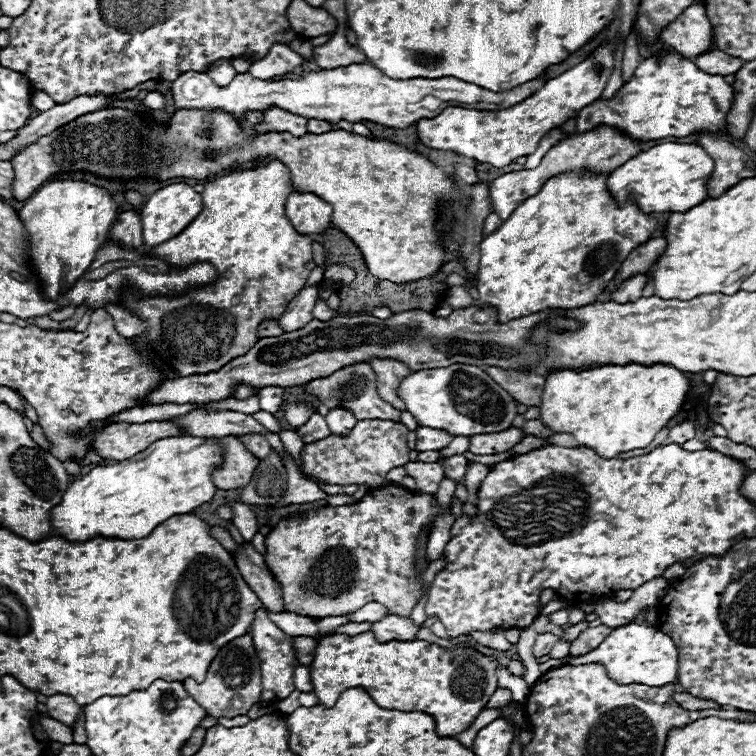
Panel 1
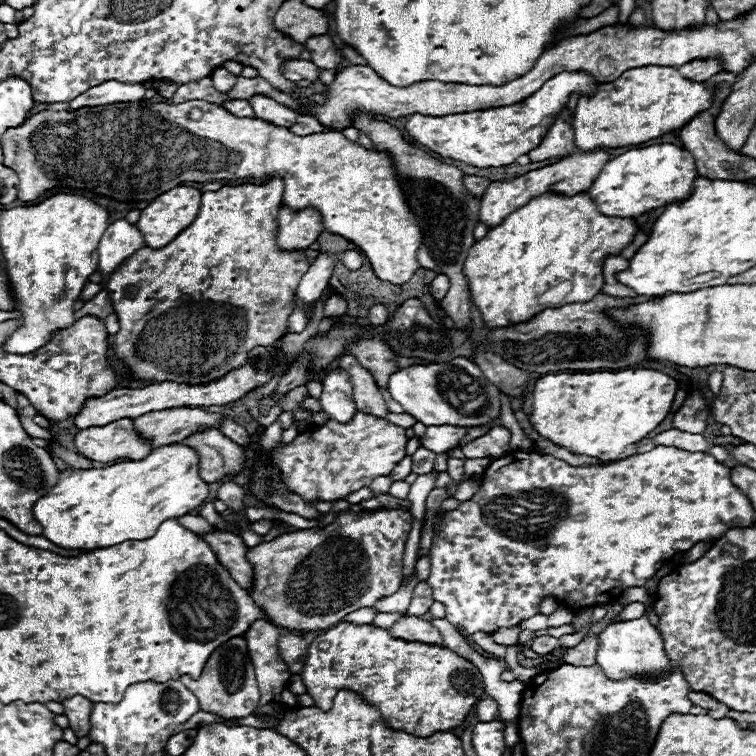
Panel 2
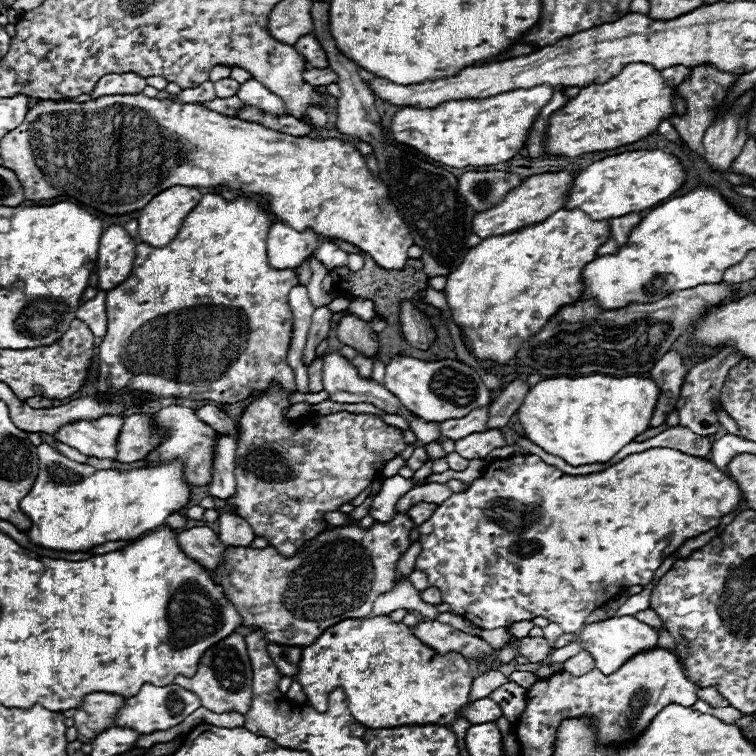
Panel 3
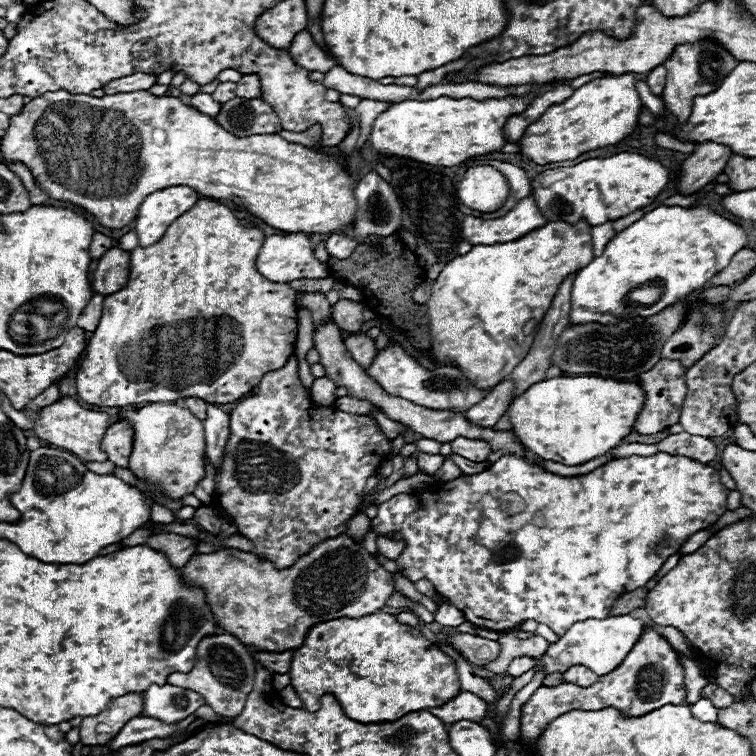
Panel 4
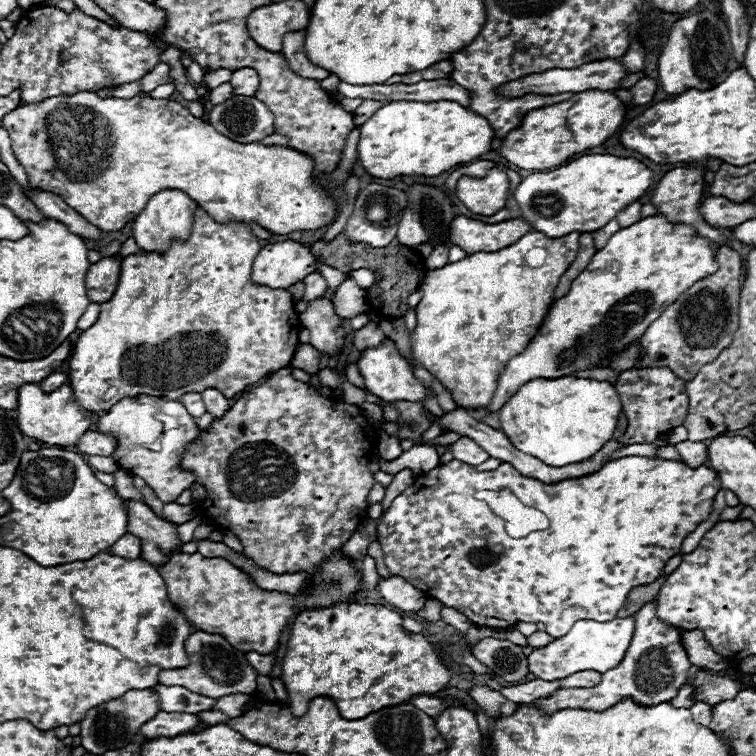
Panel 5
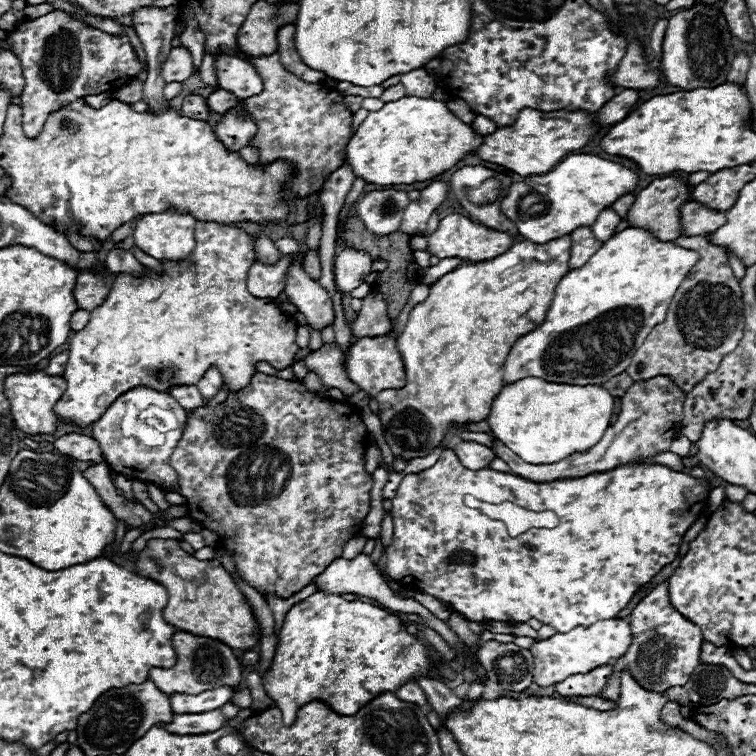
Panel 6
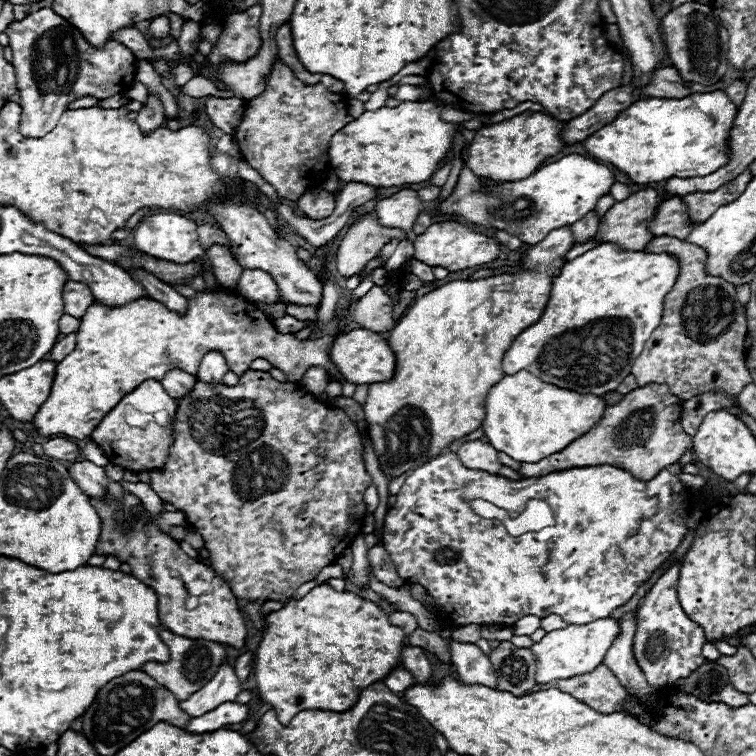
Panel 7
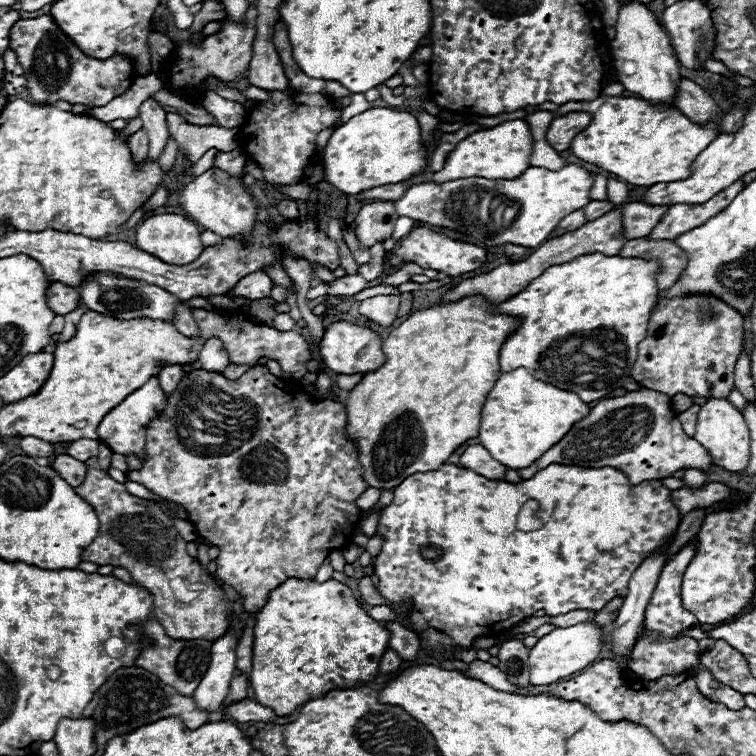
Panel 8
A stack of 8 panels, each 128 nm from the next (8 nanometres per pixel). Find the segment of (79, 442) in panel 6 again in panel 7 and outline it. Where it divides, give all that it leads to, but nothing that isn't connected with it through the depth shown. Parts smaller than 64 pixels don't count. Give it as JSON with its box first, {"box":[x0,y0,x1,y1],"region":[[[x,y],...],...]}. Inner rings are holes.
{"box":[44,438,80,460],"region":[[[54,438],[54,440],[48,440],[44,446],[44,454],[50,456],[50,458],[56,458],[56,460],[76,460],[80,456],[80,448],[66,440],[66,438]]]}

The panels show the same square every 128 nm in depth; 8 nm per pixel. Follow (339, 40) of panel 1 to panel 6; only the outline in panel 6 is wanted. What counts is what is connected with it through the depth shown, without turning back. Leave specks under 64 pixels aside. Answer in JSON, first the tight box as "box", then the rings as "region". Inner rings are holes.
{"box":[276,24,326,84],"region":[[[286,24],[286,26],[282,26],[282,28],[278,30],[278,34],[276,34],[278,54],[280,54],[280,60],[282,60],[284,68],[290,70],[292,74],[296,74],[298,78],[302,78],[304,82],[312,82],[312,84],[322,82],[322,80],[326,78],[326,74],[308,68],[308,66],[300,60],[296,48],[294,48],[294,32],[296,32],[294,24]]]}

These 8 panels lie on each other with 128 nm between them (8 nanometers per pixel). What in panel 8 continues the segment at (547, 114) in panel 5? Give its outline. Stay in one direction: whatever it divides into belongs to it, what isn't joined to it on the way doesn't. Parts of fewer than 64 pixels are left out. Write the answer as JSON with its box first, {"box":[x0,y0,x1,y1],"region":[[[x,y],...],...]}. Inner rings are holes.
{"box":[432,120,532,182],"region":[[[524,120],[504,122],[490,130],[480,130],[456,144],[456,148],[446,156],[444,168],[432,174],[434,182],[448,182],[468,176],[482,176],[488,180],[498,178],[518,178],[530,164],[528,158],[532,154],[532,134]]]}

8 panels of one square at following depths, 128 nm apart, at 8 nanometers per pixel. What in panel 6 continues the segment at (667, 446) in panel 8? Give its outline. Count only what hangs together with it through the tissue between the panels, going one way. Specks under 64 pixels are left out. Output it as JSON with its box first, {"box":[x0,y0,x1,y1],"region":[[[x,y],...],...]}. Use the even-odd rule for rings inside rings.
{"box":[494,376,684,482],"region":[[[656,376],[650,380],[634,382],[620,400],[622,406],[616,416],[616,422],[606,428],[604,436],[596,446],[592,446],[582,454],[570,454],[570,458],[552,464],[528,464],[498,440],[494,454],[502,458],[516,476],[522,476],[532,482],[550,482],[560,478],[574,478],[592,472],[612,470],[614,466],[624,466],[626,462],[652,462],[656,454],[668,452],[672,440],[678,434],[676,430],[680,430],[682,406],[684,406],[684,394],[674,386],[674,382],[668,376]]]}

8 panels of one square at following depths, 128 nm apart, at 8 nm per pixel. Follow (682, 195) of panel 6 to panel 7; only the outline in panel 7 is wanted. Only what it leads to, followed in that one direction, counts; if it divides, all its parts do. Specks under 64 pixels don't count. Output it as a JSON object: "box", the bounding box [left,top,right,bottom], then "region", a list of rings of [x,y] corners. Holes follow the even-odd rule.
{"box":[588,190,664,250],"region":[[[642,190],[630,198],[616,202],[602,218],[594,238],[588,242],[614,242],[622,250],[642,250],[650,238],[646,230],[646,218],[652,216],[654,208],[664,200],[658,190]]]}

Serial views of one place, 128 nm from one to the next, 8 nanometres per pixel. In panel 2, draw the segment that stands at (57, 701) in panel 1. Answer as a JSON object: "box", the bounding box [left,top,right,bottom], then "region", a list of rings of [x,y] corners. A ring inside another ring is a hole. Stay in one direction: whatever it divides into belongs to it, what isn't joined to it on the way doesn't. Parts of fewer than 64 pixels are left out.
{"box":[62,696,94,738],"region":[[[72,696],[62,702],[66,708],[66,716],[70,720],[70,728],[76,732],[78,738],[88,736],[90,732],[90,712],[94,708],[94,702],[90,702],[84,696]]]}

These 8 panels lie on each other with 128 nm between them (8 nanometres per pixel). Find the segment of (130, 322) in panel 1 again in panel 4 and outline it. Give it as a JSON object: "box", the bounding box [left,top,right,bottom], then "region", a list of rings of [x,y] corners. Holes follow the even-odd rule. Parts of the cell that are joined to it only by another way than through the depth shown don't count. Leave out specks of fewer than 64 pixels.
{"box":[78,294,102,332],"region":[[[94,294],[92,298],[90,298],[90,302],[88,302],[88,306],[84,308],[84,312],[80,314],[80,318],[78,318],[78,328],[82,328],[82,330],[86,330],[86,332],[94,332],[96,330],[96,326],[98,326],[98,322],[100,322],[100,316],[102,316],[102,296],[100,294]]]}

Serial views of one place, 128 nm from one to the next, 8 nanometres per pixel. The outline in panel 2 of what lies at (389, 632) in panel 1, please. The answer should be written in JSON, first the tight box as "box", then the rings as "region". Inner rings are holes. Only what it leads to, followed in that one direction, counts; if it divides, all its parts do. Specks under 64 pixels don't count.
{"box":[390,616,444,646],"region":[[[406,616],[400,618],[392,628],[390,628],[392,636],[402,638],[402,640],[410,640],[410,642],[426,642],[426,644],[434,644],[434,646],[444,646],[444,638],[442,634],[426,620],[418,618],[418,616]]]}

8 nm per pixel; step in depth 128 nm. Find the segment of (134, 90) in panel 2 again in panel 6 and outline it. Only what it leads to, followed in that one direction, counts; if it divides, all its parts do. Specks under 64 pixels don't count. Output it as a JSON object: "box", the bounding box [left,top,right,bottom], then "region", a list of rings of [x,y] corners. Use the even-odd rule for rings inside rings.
{"box":[162,46,196,82],"region":[[[184,46],[172,48],[170,54],[168,54],[168,60],[162,66],[162,78],[164,78],[164,82],[184,82],[194,72],[196,72],[196,68],[192,64],[190,50],[184,48]]]}

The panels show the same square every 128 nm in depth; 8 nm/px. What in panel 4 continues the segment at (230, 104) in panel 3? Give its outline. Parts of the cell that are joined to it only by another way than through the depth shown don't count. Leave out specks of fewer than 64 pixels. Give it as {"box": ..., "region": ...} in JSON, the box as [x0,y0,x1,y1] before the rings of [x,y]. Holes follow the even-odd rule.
{"box":[190,94,220,116],"region":[[[194,94],[190,98],[190,104],[196,108],[196,110],[202,110],[204,114],[208,116],[216,116],[220,112],[220,104],[210,96],[210,94]]]}

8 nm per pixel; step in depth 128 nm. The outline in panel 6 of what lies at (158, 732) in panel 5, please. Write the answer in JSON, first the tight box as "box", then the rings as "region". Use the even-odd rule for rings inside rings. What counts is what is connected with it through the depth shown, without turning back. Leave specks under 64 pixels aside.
{"box":[164,708,226,734],"region":[[[220,708],[202,712],[202,714],[174,714],[174,720],[170,724],[164,724],[168,732],[174,734],[206,734],[222,728],[226,724],[226,718]]]}

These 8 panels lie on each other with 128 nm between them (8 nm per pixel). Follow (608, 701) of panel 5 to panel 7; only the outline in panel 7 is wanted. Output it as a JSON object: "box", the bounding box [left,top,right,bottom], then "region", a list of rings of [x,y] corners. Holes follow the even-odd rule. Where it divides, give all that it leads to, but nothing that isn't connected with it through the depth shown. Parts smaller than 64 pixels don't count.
{"box":[634,562,706,688],"region":[[[680,562],[668,568],[658,582],[646,592],[638,608],[638,630],[634,636],[634,656],[644,672],[646,680],[654,688],[666,688],[674,684],[678,678],[688,678],[702,662],[702,644],[706,636],[702,628],[692,622],[678,602],[678,576],[680,576]]]}

